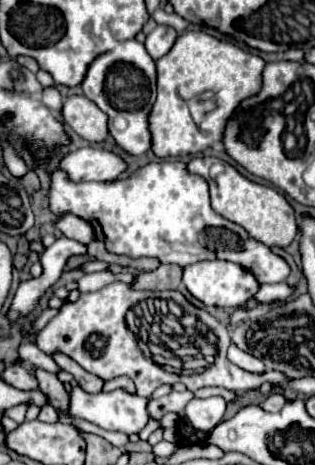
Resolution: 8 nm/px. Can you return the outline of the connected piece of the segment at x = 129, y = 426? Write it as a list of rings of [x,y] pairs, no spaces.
[[[74,387],[70,391],[70,415],[74,417],[80,417],[80,419],[86,419],[102,429],[108,429],[108,431],[122,431],[126,435],[130,433],[140,433],[144,429],[144,425],[148,423],[148,413],[146,413],[146,405],[150,399],[154,397],[162,397],[170,393],[170,387],[160,387],[156,389],[150,397],[138,397],[138,395],[130,395],[122,389],[116,389],[116,391],[110,391],[110,393],[96,393],[96,395],[90,395],[86,391],[82,391],[80,387]]]

